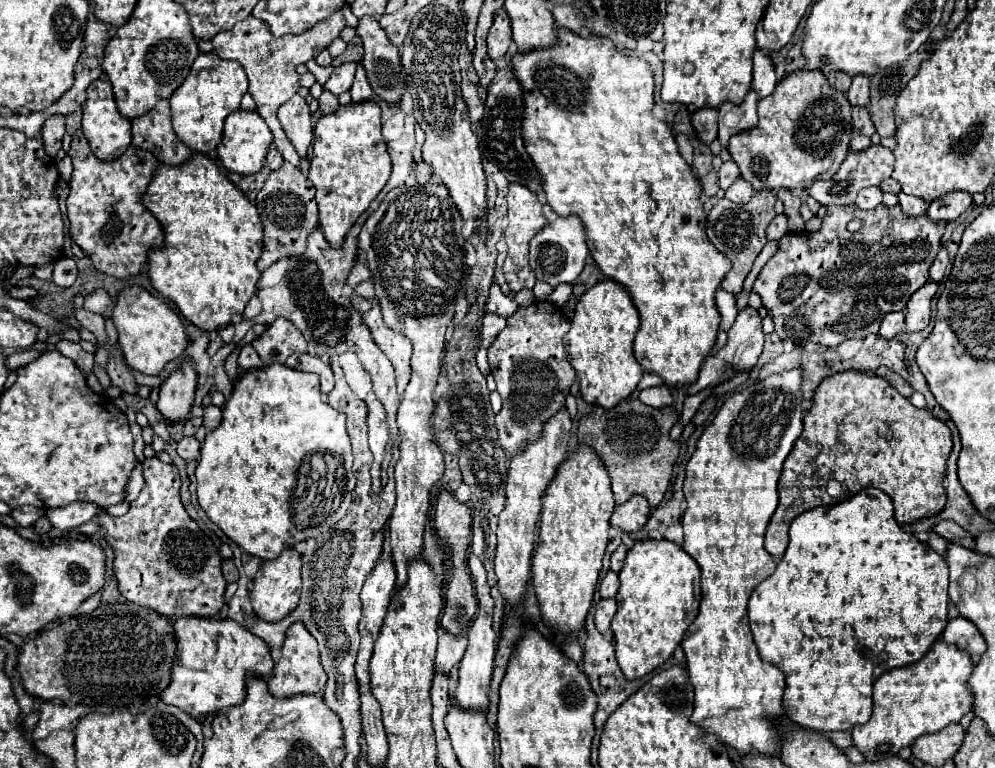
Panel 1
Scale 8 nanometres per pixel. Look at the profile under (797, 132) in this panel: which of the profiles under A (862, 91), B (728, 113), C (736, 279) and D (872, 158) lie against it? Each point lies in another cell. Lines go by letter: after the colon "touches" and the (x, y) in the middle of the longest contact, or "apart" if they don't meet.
A: touches (848, 101)
B: touches (747, 129)
C: touches (765, 189)
D: touches (833, 175)

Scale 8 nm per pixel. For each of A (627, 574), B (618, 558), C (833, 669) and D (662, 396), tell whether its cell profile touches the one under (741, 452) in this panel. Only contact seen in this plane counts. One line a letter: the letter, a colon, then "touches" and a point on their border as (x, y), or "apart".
A: touches (700, 589)
B: apart
C: touches (758, 648)
D: apart

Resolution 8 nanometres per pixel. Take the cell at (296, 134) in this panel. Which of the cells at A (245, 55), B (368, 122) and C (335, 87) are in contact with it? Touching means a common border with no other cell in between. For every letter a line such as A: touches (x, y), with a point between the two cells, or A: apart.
A: touches (282, 128)
B: touches (311, 142)
C: apart

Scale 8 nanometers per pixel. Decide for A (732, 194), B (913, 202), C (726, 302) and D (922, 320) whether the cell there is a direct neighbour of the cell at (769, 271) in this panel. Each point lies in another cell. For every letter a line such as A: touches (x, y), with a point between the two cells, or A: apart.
A: apart
B: touches (907, 215)
C: apart
D: touches (913, 293)

